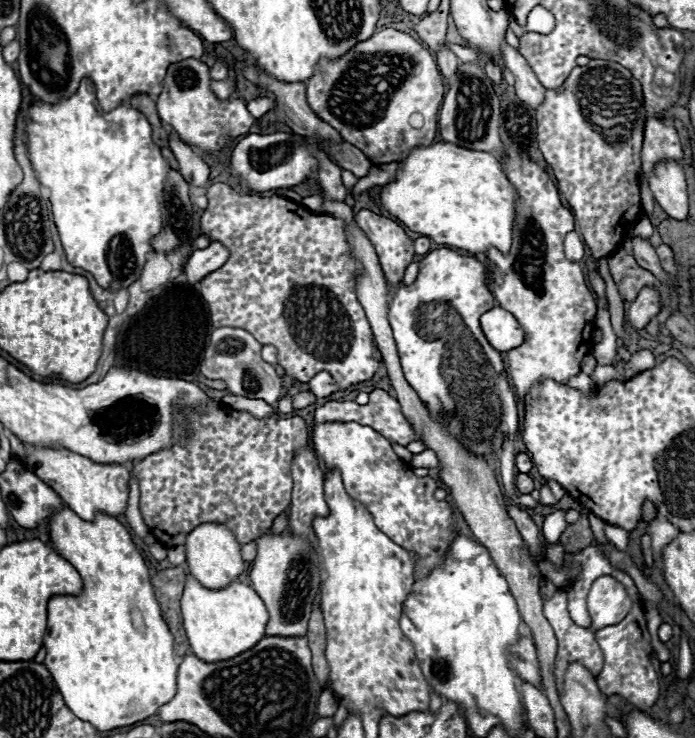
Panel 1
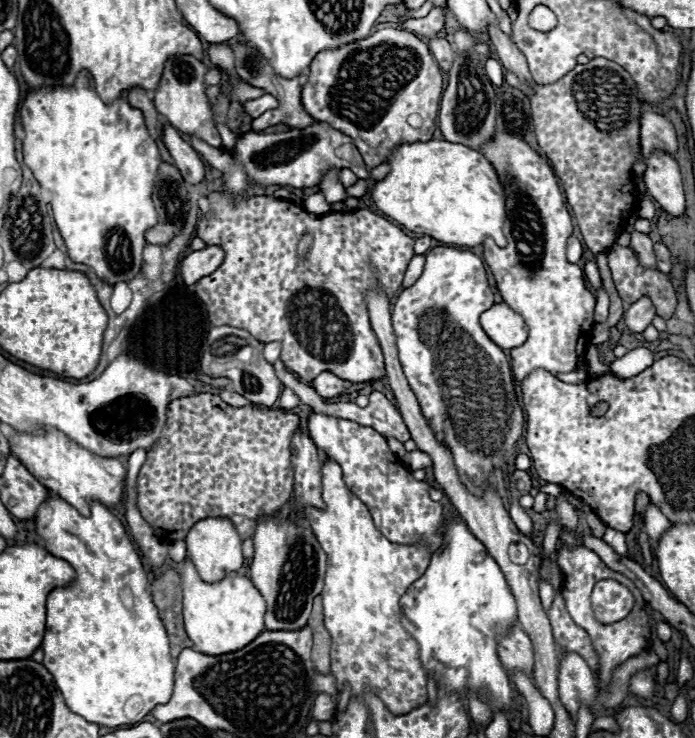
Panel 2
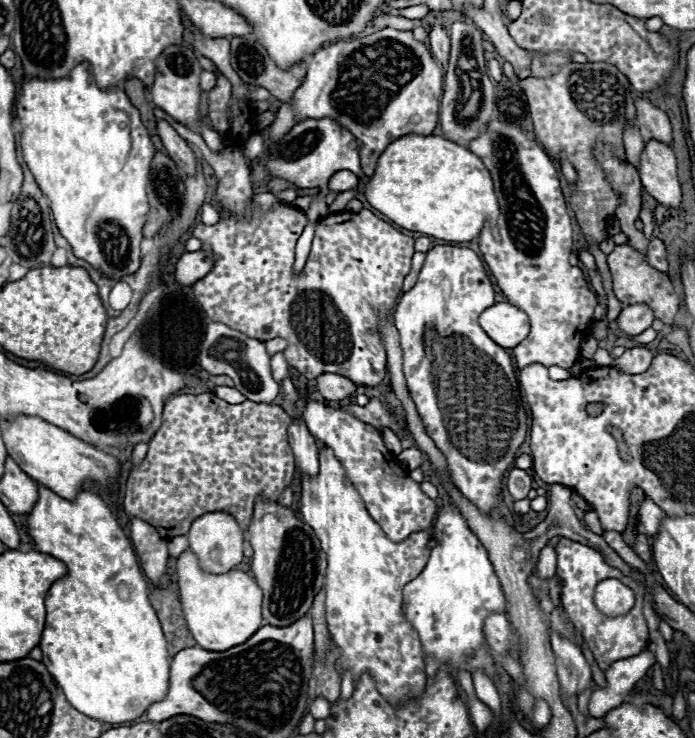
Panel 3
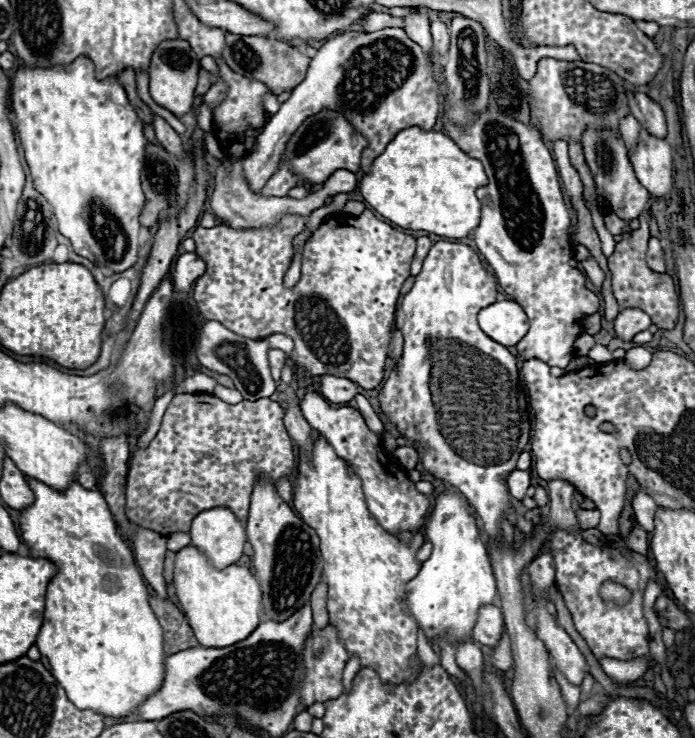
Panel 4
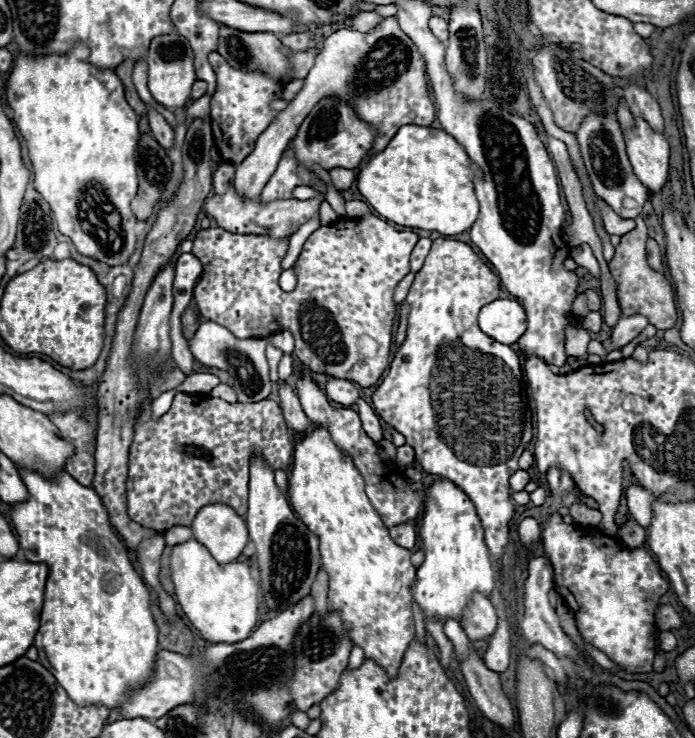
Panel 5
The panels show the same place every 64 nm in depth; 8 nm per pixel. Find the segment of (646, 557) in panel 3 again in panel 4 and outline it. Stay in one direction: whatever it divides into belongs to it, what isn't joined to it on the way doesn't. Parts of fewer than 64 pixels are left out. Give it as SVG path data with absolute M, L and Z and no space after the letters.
M638 524L632 526L630 534L624 538L624 544L634 550L634 552L640 552L640 554L646 554L648 552L648 532L642 530Z

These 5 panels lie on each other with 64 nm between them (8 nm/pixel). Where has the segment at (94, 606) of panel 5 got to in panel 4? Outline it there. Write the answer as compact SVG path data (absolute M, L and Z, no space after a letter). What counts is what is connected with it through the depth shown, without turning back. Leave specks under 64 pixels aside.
M28 478L34 502L20 510L20 530L32 558L46 558L56 564L56 574L46 590L44 624L36 638L42 662L66 690L70 702L80 710L104 712L104 716L130 716L144 696L160 688L164 678L162 628L148 604L148 586L134 564L128 542L118 534L108 504L98 490L86 490L72 482L66 490L54 490L36 478Z

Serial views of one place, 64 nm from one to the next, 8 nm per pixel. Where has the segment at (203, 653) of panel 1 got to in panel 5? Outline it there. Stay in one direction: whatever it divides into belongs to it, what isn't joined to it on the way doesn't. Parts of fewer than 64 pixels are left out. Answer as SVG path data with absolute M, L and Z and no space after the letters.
M194 538L172 546L170 576L176 586L176 600L192 626L208 642L240 642L248 638L258 620L258 582L244 562L218 564L210 552Z

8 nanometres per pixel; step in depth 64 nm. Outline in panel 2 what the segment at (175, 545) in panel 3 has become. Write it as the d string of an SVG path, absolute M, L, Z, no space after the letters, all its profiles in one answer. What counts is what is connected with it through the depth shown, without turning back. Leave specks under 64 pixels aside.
M176 540L170 546L170 560L174 562L182 562L186 558L186 542L184 540Z

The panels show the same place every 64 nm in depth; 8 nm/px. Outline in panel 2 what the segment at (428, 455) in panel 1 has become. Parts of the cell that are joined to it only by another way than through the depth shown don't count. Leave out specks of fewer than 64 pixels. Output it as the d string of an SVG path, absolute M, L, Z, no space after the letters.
M420 450L406 452L400 460L402 460L402 464L404 464L408 470L420 470L420 468L432 466L432 458L430 458L426 452L420 452Z

